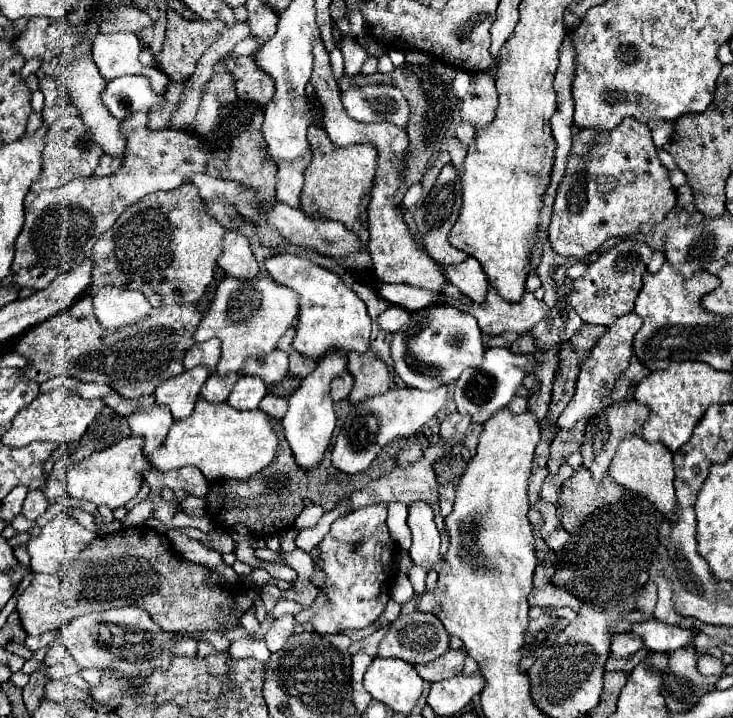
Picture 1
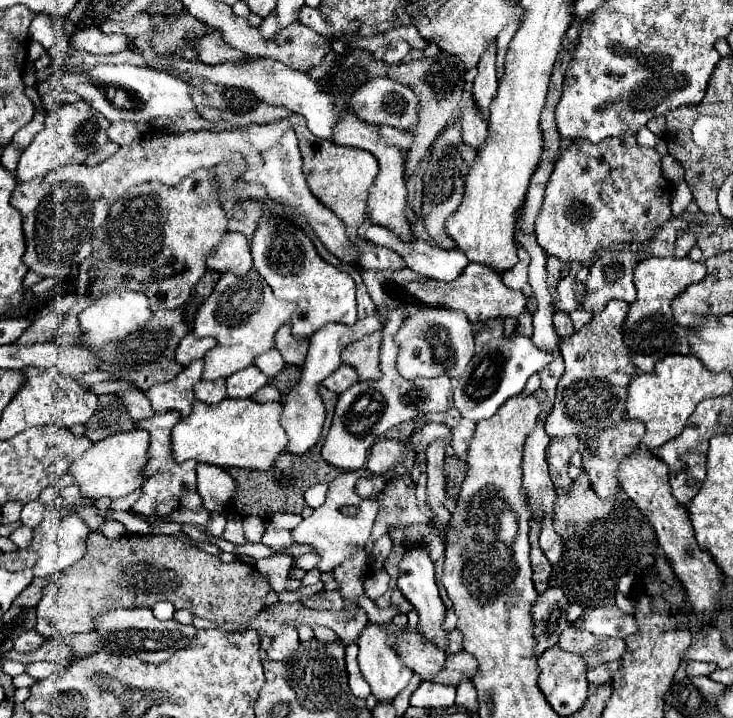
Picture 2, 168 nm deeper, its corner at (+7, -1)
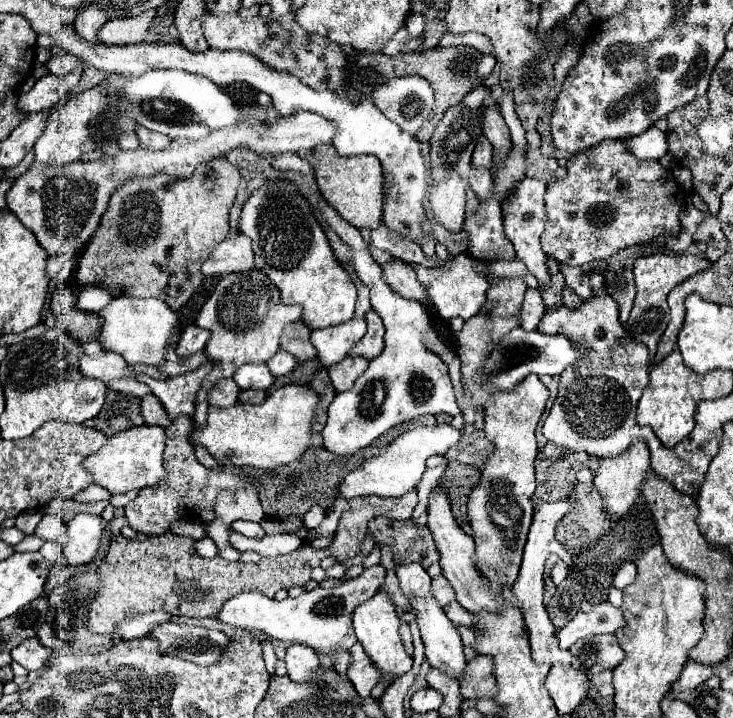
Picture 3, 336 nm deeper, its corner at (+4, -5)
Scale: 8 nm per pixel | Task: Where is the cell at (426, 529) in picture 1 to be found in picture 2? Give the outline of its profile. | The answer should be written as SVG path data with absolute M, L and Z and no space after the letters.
M413 547L409 549L401 563L399 563L399 581L397 581L399 589L403 591L403 595L411 601L411 605L419 611L419 631L431 639L433 643L437 643L441 649L445 649L447 645L447 633L441 629L443 617L445 617L445 605L439 597L439 589L435 585L435 563L431 561L429 553L421 547Z

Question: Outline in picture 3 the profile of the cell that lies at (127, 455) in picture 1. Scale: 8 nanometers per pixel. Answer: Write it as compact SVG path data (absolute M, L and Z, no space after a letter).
M140 425L136 429L120 431L108 439L108 443L84 461L84 467L92 471L94 483L106 487L110 493L126 493L132 489L144 489L148 485L158 485L164 477L162 451L166 433L162 427Z

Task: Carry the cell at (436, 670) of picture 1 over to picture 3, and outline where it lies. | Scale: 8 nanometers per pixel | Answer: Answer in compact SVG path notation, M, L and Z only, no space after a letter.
M478 655L468 663L462 681L460 693L464 699L484 699L496 697L496 681L494 681L494 661L488 655Z

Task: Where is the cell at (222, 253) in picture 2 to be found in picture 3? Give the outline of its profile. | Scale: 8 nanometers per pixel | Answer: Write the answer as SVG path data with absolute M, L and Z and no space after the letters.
M242 233L224 239L214 247L210 257L202 263L202 275L224 277L230 273L250 271L254 267L254 253L248 237Z

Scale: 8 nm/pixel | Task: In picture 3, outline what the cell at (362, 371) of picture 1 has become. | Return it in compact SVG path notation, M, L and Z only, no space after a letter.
M374 309L368 311L366 323L368 323L368 331L366 331L366 335L350 349L350 355L352 355L352 357L364 355L364 357L368 357L368 359L374 359L374 357L380 355L382 349L384 349L384 325L382 325L380 315L378 315Z

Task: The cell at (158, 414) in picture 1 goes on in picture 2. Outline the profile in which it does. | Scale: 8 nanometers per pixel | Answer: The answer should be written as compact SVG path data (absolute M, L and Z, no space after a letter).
M163 411L163 413L155 413L153 417L145 419L145 421L137 421L135 427L137 429L145 429L149 431L151 435L151 443L149 443L149 459L147 459L147 465L143 469L145 473L145 483L143 483L143 489L141 489L141 497L133 503L133 511L139 513L139 515L153 515L155 513L155 507L167 499L167 497L179 497L187 491L195 491L195 461L185 461L181 465L177 465L171 457L171 429L173 425L181 419L179 413L175 411Z

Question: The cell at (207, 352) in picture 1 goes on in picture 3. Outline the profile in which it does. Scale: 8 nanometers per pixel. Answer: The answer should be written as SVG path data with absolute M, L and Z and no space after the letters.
M188 325L182 333L180 333L180 341L176 345L176 353L180 357L188 357L192 353L198 353L204 349L206 341L208 341L210 333L208 329L200 329L198 325Z

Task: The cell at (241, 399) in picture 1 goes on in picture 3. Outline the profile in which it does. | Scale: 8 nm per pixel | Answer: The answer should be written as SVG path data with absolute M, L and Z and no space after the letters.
M244 365L234 373L234 381L238 383L240 389L270 389L270 385L274 383L272 373L268 371L266 365Z

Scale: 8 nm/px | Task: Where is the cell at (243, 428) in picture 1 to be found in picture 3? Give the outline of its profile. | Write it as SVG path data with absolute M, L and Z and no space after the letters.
M284 385L272 391L260 405L236 403L230 409L208 409L204 427L194 429L192 443L202 445L220 465L274 469L296 461L308 447L318 393L306 385Z

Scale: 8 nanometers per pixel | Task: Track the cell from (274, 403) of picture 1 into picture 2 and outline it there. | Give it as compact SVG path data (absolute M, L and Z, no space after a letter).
M265 385L265 387L261 387L255 395L253 395L253 401L257 401L257 403L269 403L269 401L283 401L283 395L275 389L275 387L271 387L271 385Z

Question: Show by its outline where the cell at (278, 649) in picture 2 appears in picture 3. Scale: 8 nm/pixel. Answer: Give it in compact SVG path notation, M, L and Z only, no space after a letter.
M290 645L286 651L286 667L288 677L296 683L306 683L312 679L312 675L320 669L320 661L314 649L308 649L304 645Z

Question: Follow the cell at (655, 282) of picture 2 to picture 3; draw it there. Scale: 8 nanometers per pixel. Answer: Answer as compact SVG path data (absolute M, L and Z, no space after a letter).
M650 255L650 257L640 257L634 263L634 281L636 281L636 299L634 307L630 311L626 331L640 343L644 343L650 349L650 359L656 355L658 341L670 321L670 309L666 303L666 295L684 279L688 279L694 273L700 273L710 267L710 261L698 255Z

